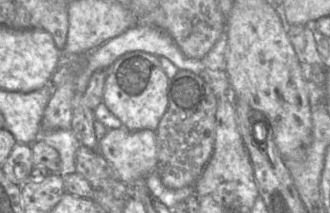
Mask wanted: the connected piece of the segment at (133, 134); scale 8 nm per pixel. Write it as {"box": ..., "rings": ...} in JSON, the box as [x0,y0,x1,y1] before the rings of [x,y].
{"box":[97,127,157,184],"rings":[[[125,127],[109,129],[98,142],[97,149],[114,169],[118,178],[125,184],[134,183],[138,179],[146,179],[153,171],[157,171],[157,136],[155,131],[130,131]]]}

